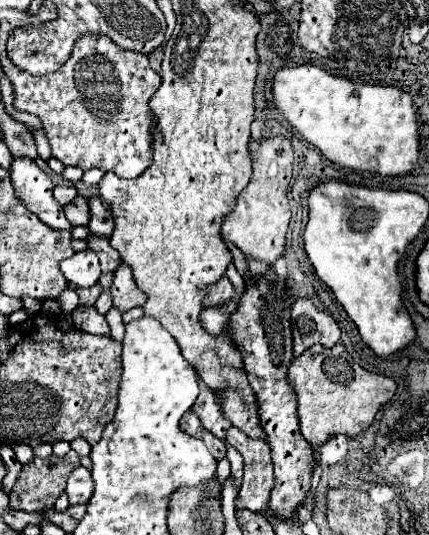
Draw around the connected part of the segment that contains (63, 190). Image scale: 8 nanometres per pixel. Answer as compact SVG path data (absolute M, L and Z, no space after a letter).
M56 185L54 187L54 199L60 203L60 205L66 205L70 203L72 199L76 197L76 187L66 187L66 185Z

